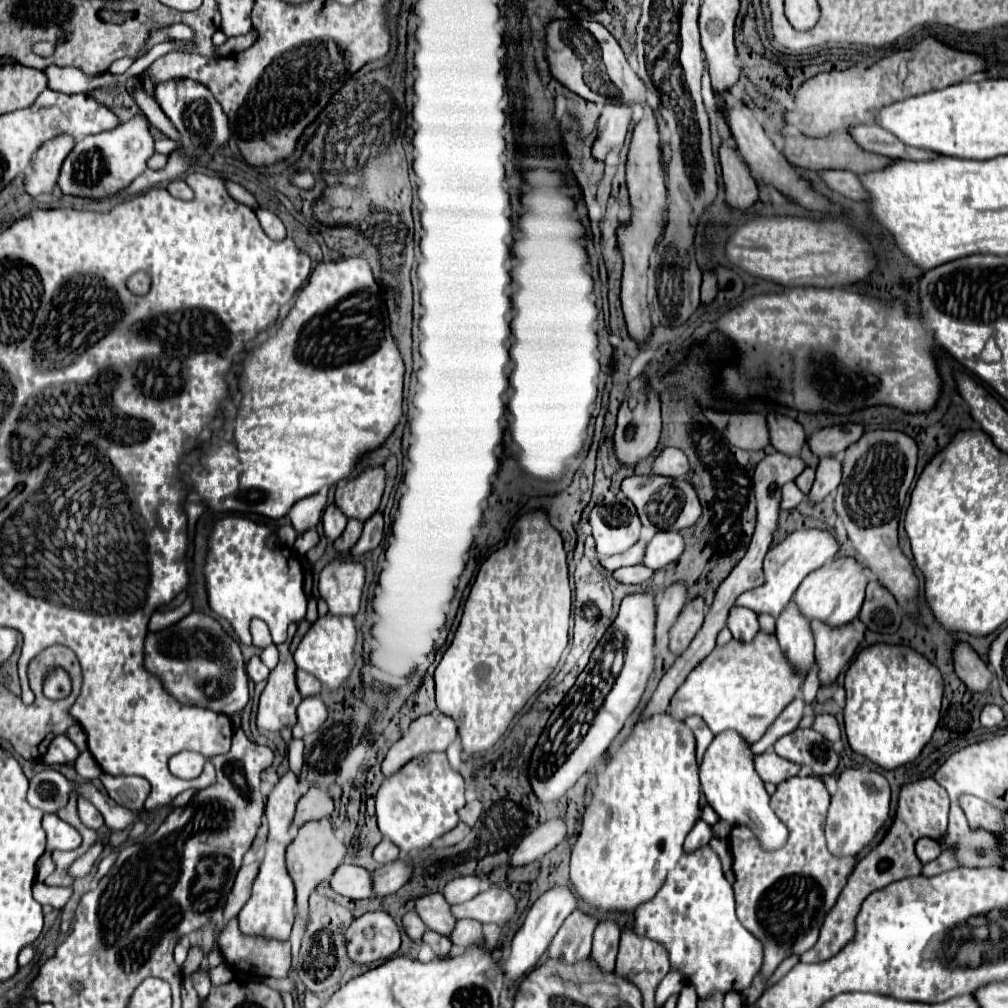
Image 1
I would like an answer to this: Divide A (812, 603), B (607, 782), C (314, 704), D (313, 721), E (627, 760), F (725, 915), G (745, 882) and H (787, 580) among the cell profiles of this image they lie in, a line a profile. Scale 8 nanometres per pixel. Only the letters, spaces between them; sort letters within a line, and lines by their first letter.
A
B E
C D
F
G
H

